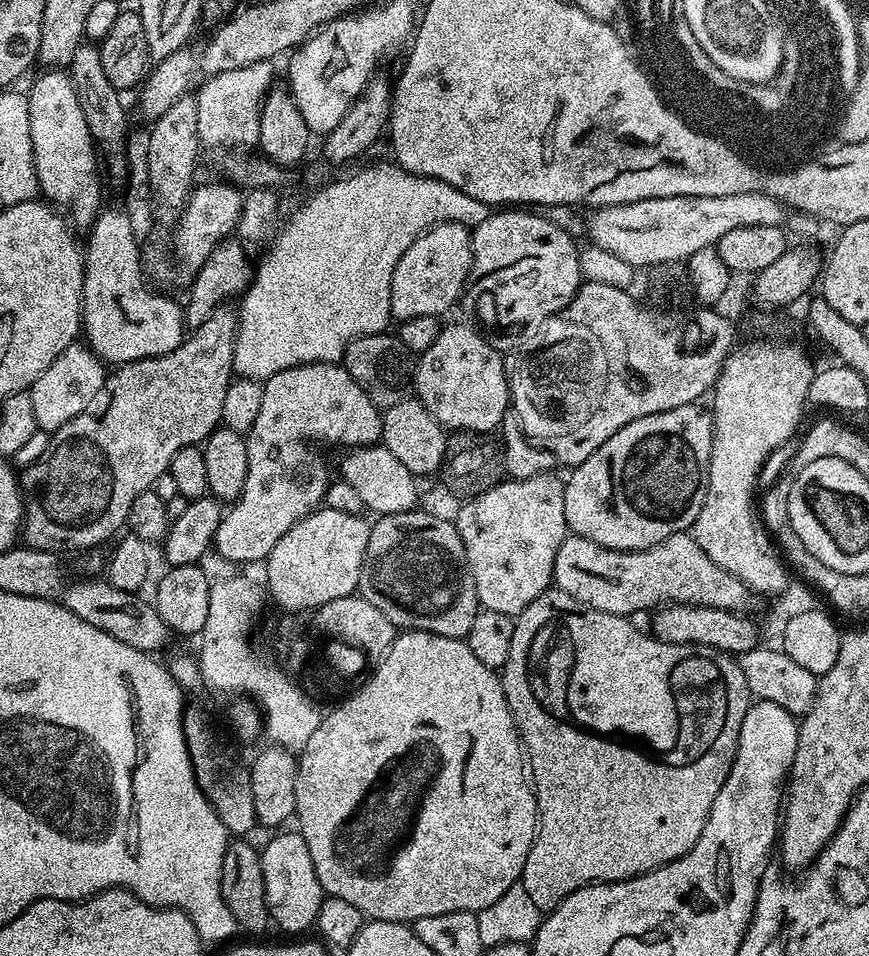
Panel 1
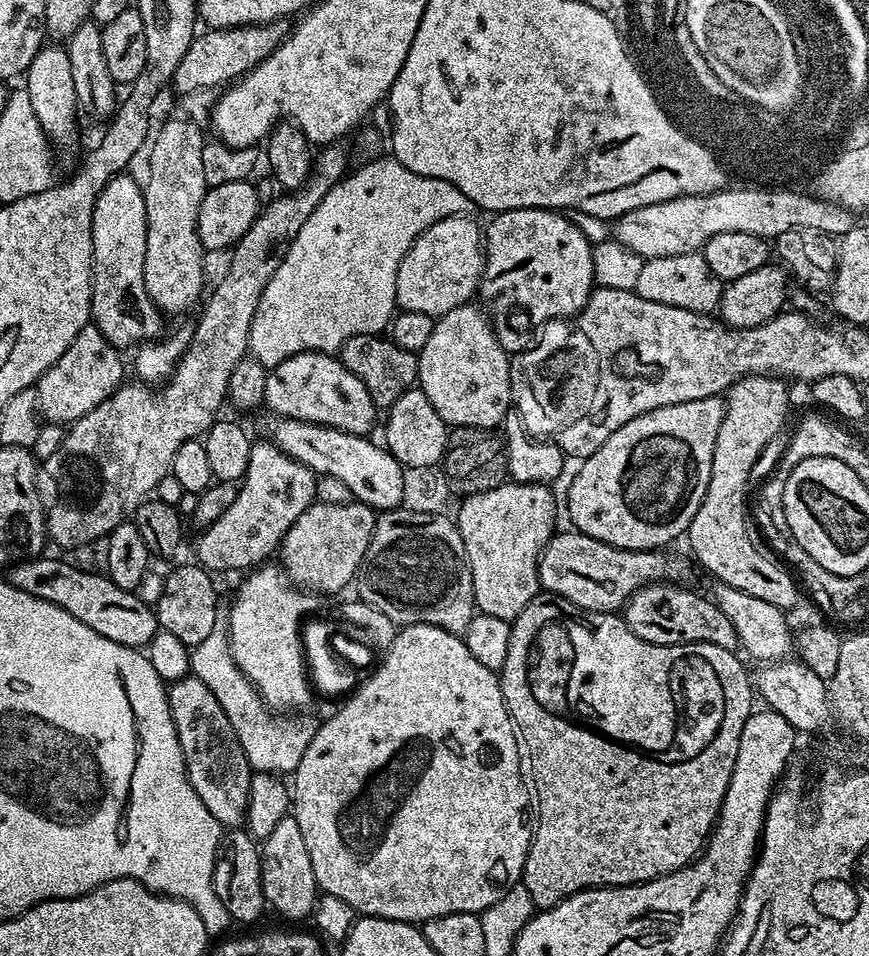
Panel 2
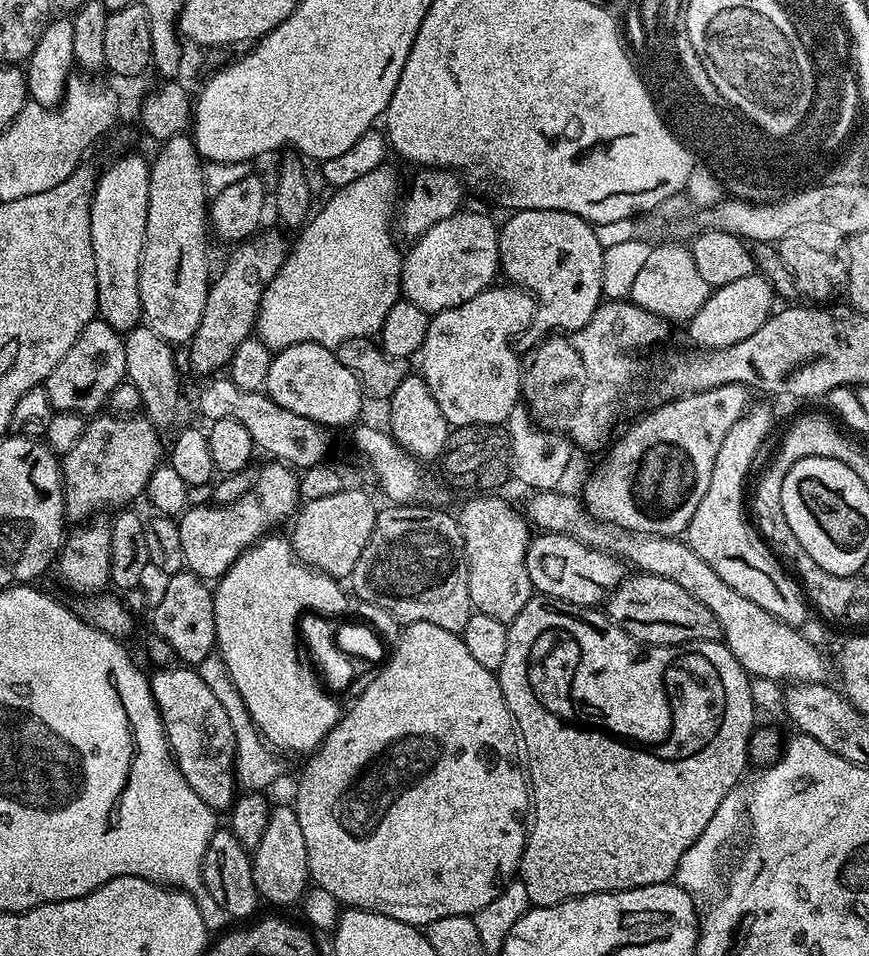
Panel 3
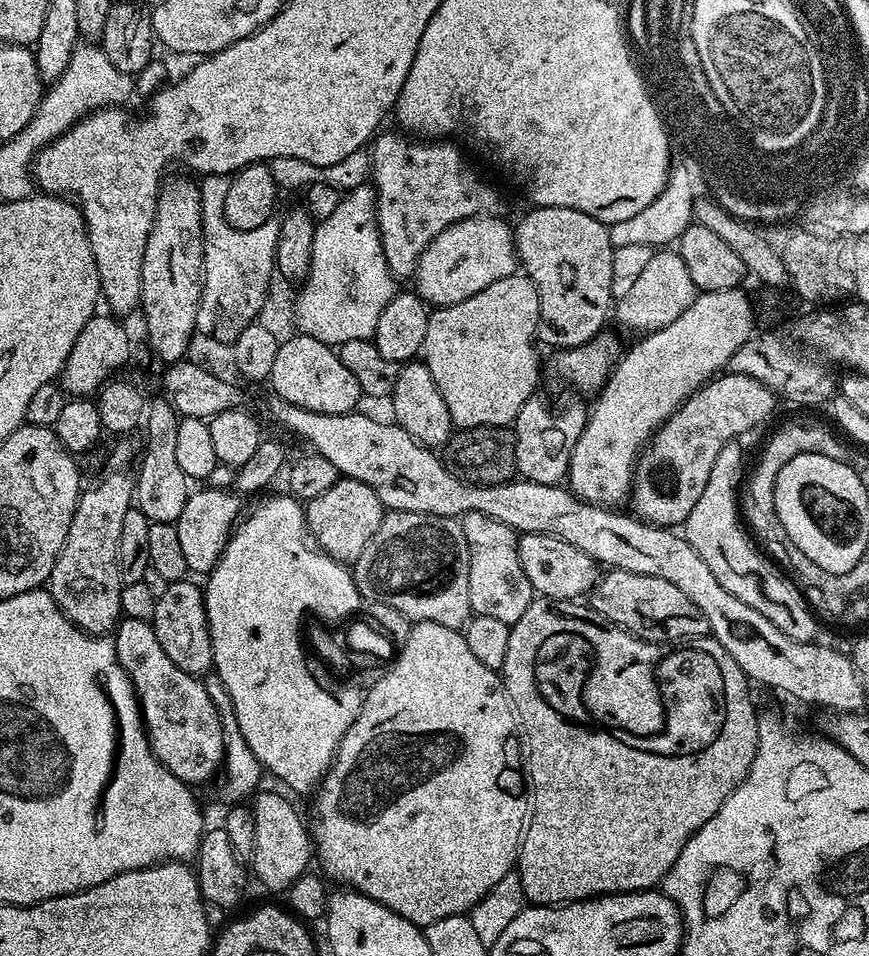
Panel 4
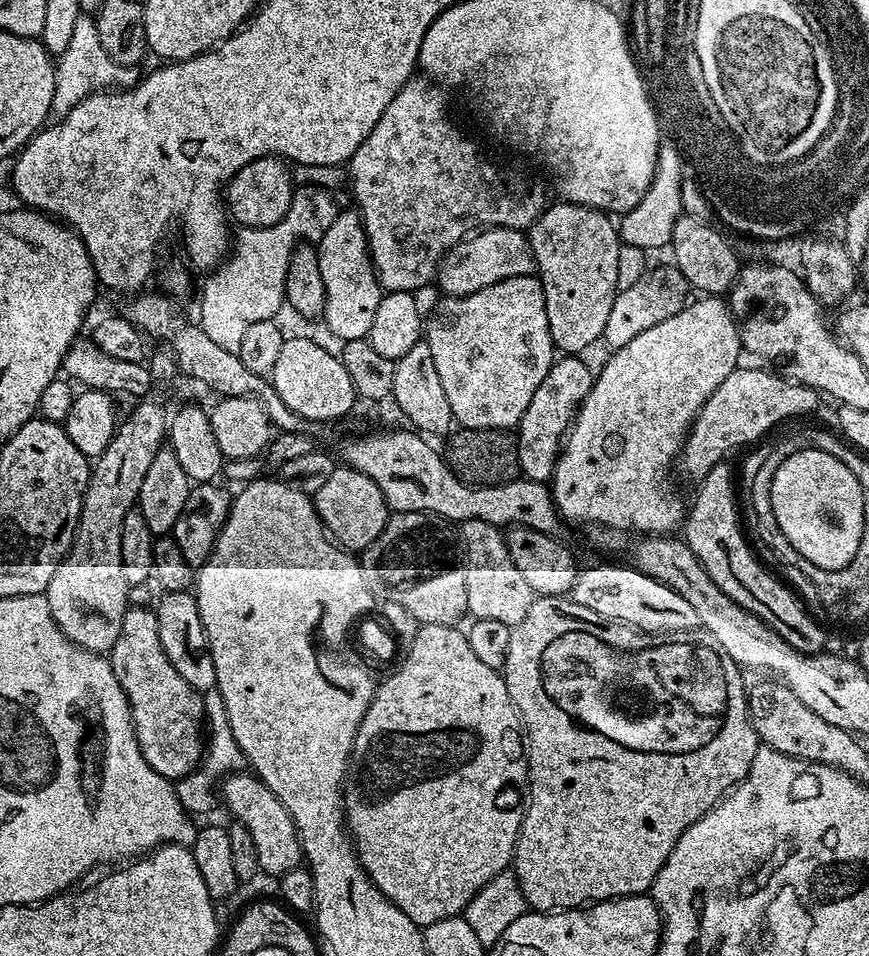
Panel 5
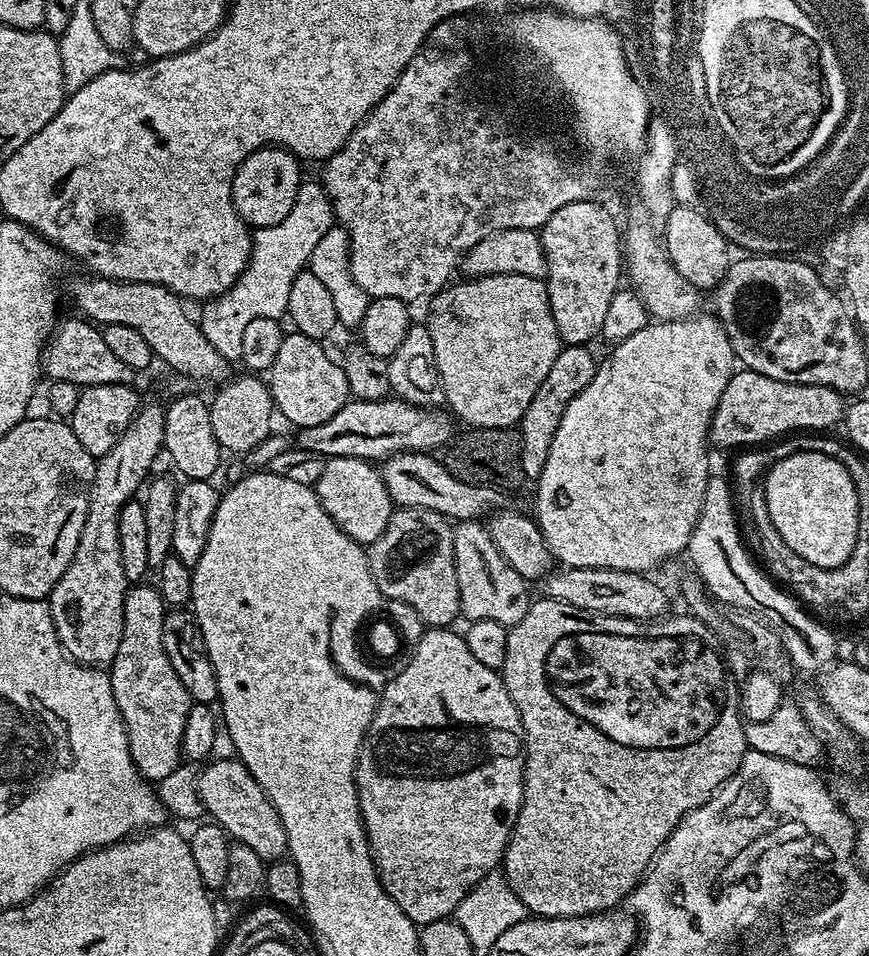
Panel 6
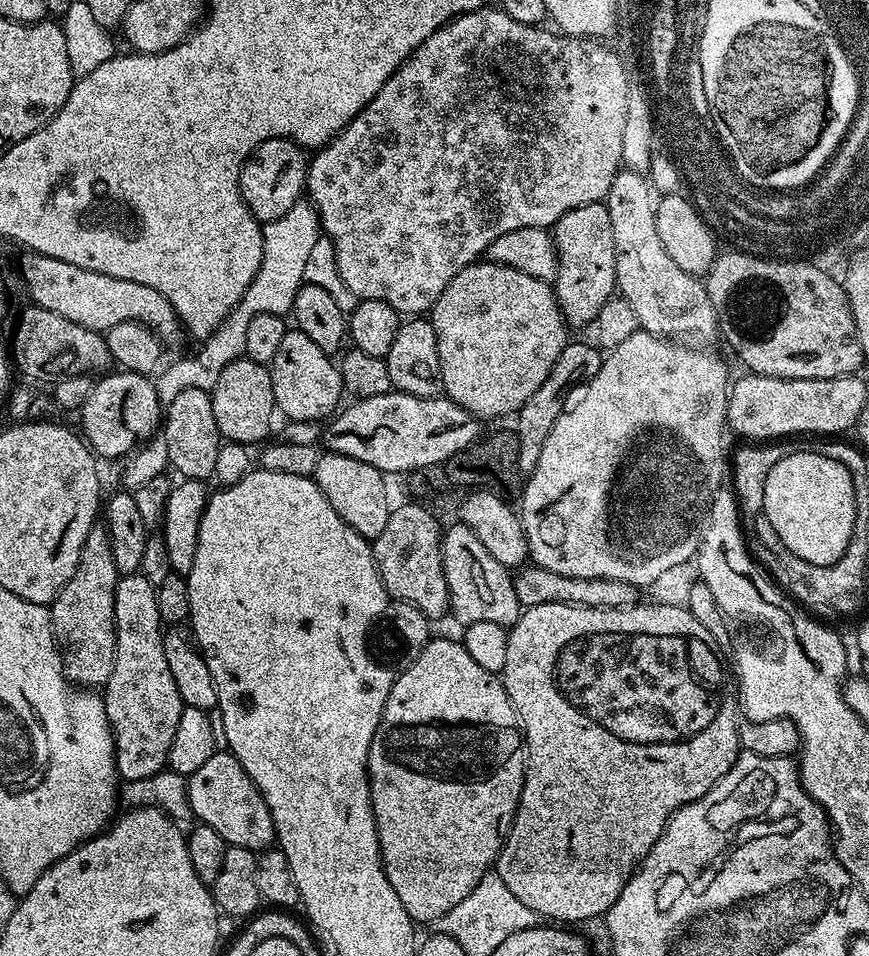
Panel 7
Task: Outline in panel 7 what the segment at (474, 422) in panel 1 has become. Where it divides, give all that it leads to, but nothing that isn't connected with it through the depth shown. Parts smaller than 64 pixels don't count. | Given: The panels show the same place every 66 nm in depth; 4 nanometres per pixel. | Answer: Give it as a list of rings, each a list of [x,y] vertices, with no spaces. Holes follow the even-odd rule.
[[[487,258],[454,274],[454,282],[450,282],[434,302],[430,319],[438,338],[443,395],[484,422],[495,416],[511,417],[519,412],[526,398],[546,382],[546,374],[554,370],[558,354],[562,354],[570,342],[570,328],[564,322],[553,285],[546,280],[530,278],[530,274],[522,274],[522,270],[493,264]]]

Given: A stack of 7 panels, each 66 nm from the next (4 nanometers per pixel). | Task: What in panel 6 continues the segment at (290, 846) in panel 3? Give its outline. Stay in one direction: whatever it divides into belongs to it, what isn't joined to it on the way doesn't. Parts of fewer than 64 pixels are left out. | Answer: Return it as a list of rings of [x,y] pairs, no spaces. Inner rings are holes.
[[[238,758],[212,760],[208,764],[204,770],[202,768],[199,771],[196,782],[205,813],[219,824],[233,841],[250,846],[250,850],[254,850],[258,858],[266,862],[285,859],[289,850],[282,818],[278,818],[278,810],[274,810],[270,798],[254,778],[254,774],[250,774],[250,770],[246,770],[246,766]]]

